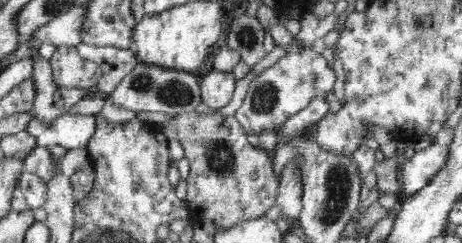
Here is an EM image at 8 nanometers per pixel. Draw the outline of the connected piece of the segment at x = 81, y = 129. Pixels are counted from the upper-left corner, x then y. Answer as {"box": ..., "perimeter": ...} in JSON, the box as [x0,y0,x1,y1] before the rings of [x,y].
{"box":[26,113,95,150],"perimeter":[[[65,113],[53,125],[45,125],[39,118],[31,117],[26,131],[36,139],[36,146],[61,145],[69,150],[86,149],[95,128],[95,115]]]}

